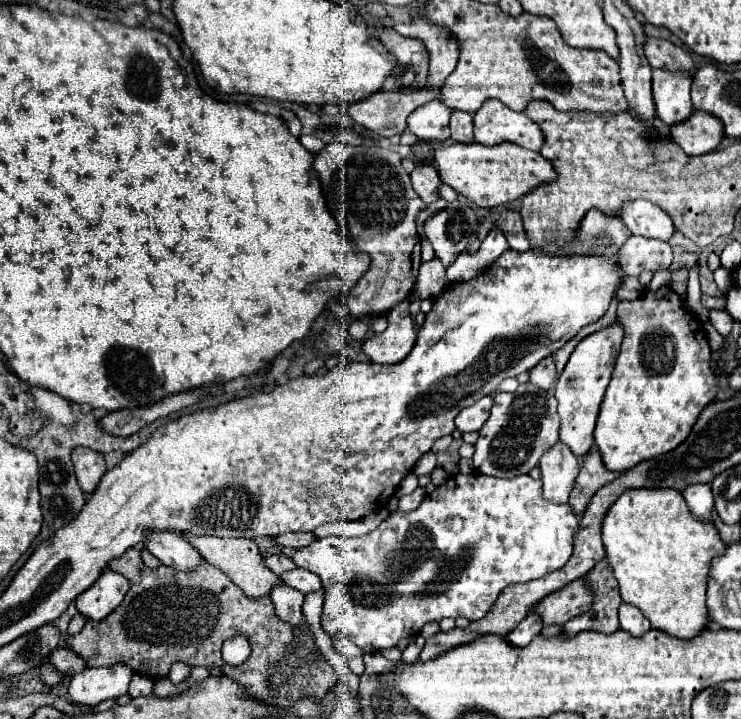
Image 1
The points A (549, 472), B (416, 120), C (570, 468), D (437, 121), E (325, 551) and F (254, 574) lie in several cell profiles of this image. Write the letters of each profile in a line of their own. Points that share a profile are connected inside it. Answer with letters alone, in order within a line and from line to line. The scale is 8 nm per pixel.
A C
B D
E
F

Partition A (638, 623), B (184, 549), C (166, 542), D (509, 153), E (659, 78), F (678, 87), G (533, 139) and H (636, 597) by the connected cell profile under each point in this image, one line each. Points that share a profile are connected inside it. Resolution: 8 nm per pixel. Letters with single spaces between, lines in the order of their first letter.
A
B C
D
E F
G
H

